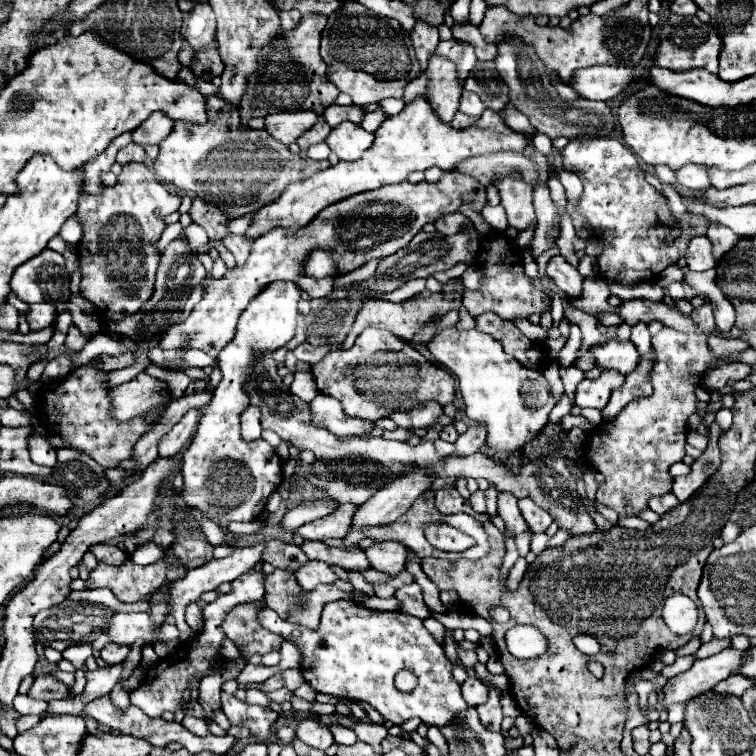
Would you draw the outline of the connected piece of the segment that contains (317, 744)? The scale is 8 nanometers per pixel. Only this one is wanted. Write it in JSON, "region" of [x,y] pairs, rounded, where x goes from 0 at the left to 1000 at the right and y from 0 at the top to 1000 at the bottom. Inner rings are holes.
{"region":[[[403,950],[396,955],[393,960],[393,976],[398,981],[403,981],[411,989],[422,989],[422,992],[433,992],[440,984],[440,974],[433,963],[427,963],[422,958],[422,952],[417,950]]]}

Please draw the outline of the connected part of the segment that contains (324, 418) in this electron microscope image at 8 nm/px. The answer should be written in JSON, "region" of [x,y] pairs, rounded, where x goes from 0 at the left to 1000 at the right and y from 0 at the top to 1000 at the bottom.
{"region":[[[430,521],[417,524],[417,529],[409,532],[409,545],[411,545],[411,558],[419,566],[430,566],[443,577],[456,577],[456,574],[478,577],[491,569],[491,558],[456,550],[448,529],[443,529],[440,524]]]}

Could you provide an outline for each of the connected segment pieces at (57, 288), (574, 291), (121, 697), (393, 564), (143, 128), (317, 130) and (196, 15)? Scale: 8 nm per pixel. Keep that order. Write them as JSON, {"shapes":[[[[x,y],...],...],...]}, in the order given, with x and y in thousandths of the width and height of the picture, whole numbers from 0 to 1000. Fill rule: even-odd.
{"shapes":[[[[62,328],[17,360],[15,384],[36,402],[81,402],[94,394],[91,373],[94,368],[86,357],[86,341]]],[[[742,336],[728,343],[724,356],[724,365],[753,392],[766,392],[769,389],[769,362],[763,360],[761,352],[755,352]]],[[[160,902],[147,913],[144,921],[147,921],[147,926],[149,926],[149,931],[152,931],[155,939],[165,939],[171,934],[171,915],[160,910]]],[[[499,717],[491,725],[485,725],[483,733],[488,738],[491,751],[515,762],[528,759],[538,743],[538,725],[522,717]]],[[[202,148],[184,169],[176,175],[176,188],[194,193],[194,190],[210,190],[229,169],[229,159],[218,153],[216,148]]],[[[422,156],[422,161],[419,161],[414,169],[409,169],[406,175],[401,175],[401,177],[396,180],[393,190],[403,198],[403,196],[409,196],[411,190],[427,188],[427,185],[435,180],[435,175],[438,175],[438,167],[435,167],[427,156]]],[[[263,5],[258,16],[245,21],[239,48],[253,58],[258,69],[284,56],[284,19],[276,5]]]]}

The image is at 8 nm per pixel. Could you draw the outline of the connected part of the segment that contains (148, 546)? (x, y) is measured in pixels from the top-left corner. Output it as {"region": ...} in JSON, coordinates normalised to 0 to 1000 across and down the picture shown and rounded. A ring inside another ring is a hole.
{"region":[[[192,717],[192,720],[187,720],[187,722],[173,733],[173,738],[176,738],[176,741],[184,741],[187,746],[197,746],[194,741],[210,741],[213,735],[216,735],[216,728],[208,725],[205,717]]]}

